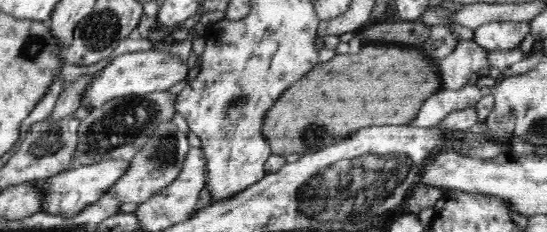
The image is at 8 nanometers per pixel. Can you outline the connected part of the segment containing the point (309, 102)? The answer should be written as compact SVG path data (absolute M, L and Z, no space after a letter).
M364 44L357 54L337 54L333 59L325 63L315 65L303 78L295 81L288 89L285 89L263 120L263 136L269 143L272 154L287 156L288 154L306 154L301 148L309 148L301 138L293 140L293 136L299 136L299 130L309 126L311 122L307 116L315 116L321 120L327 120L329 130L337 130L337 140L345 136L353 136L359 128L367 126L383 126L383 124L407 124L411 118L417 118L417 112L423 104L423 100L429 94L443 88L437 69L437 62L429 60L429 57L419 50L418 47L407 47L407 50L400 48L389 48L384 44Z

